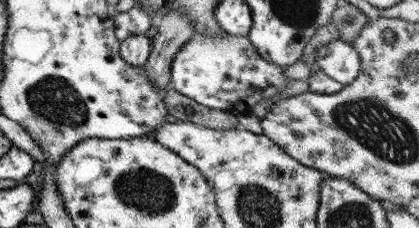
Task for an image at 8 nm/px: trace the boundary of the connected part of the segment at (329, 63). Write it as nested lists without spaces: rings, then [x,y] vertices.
[[[329,40],[318,46],[313,64],[341,85],[351,83],[359,71],[357,52],[341,40]]]

